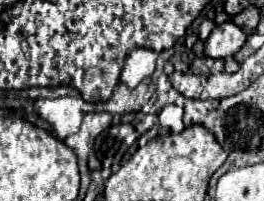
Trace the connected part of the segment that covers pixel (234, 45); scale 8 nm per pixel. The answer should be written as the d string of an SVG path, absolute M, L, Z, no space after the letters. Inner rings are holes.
M228 20L210 32L204 54L210 58L228 58L234 56L244 44L246 34L238 26L234 26L232 20Z

